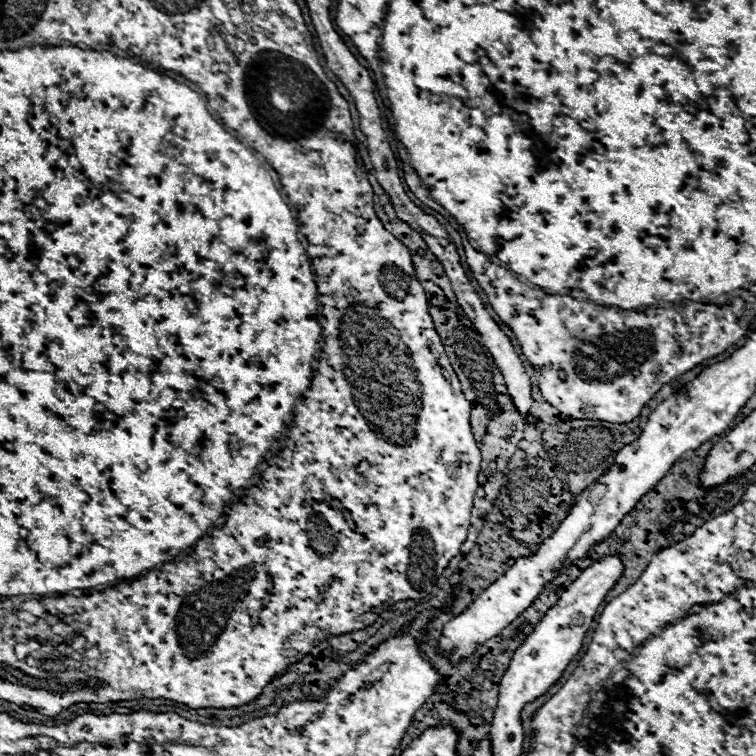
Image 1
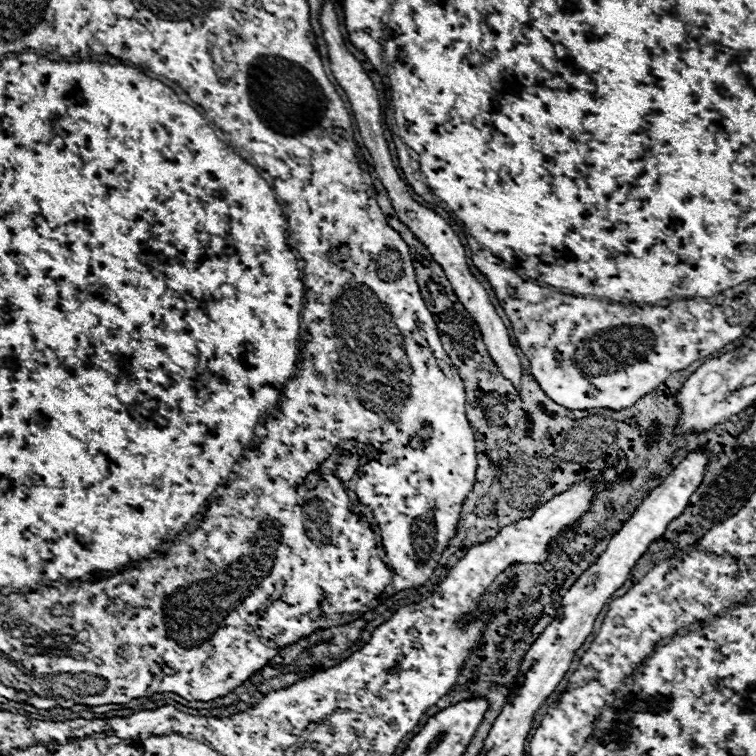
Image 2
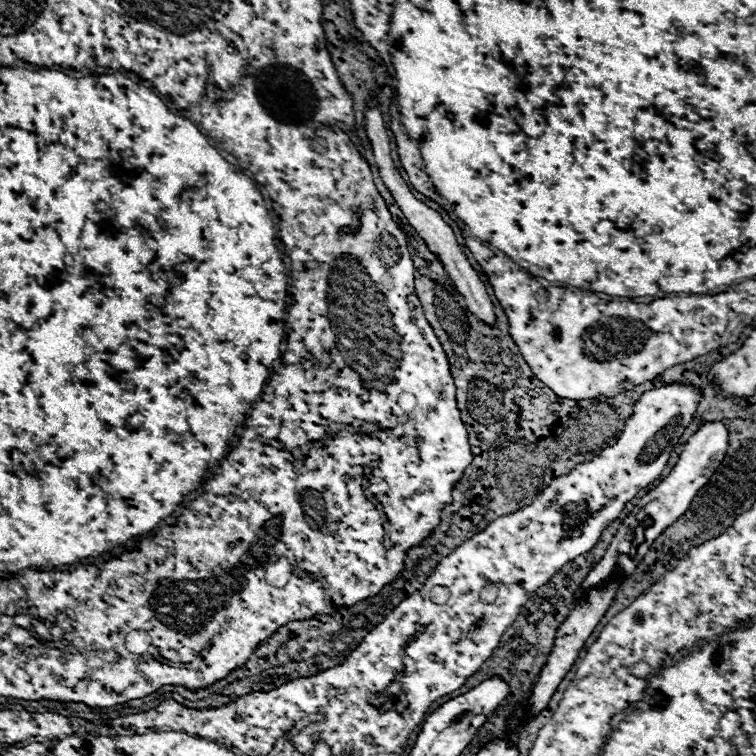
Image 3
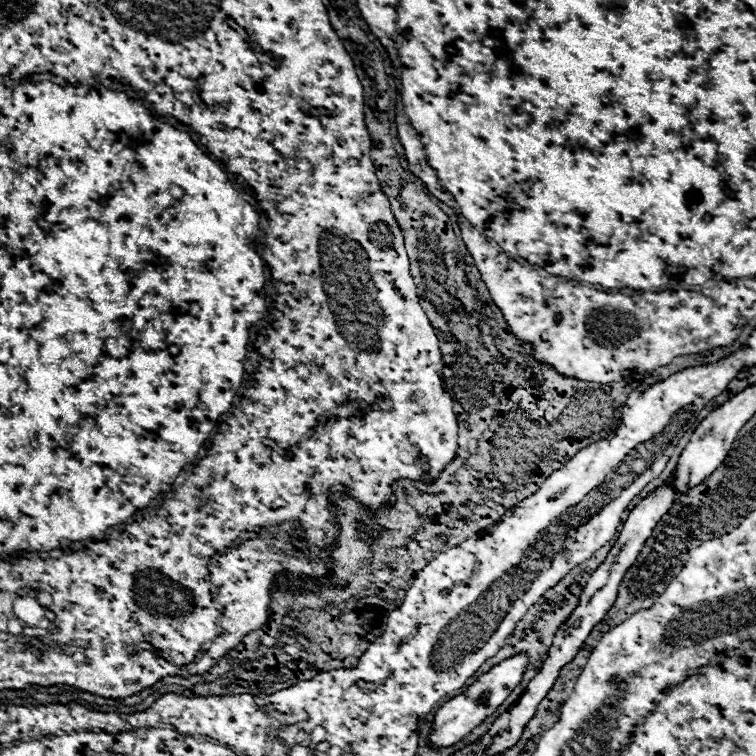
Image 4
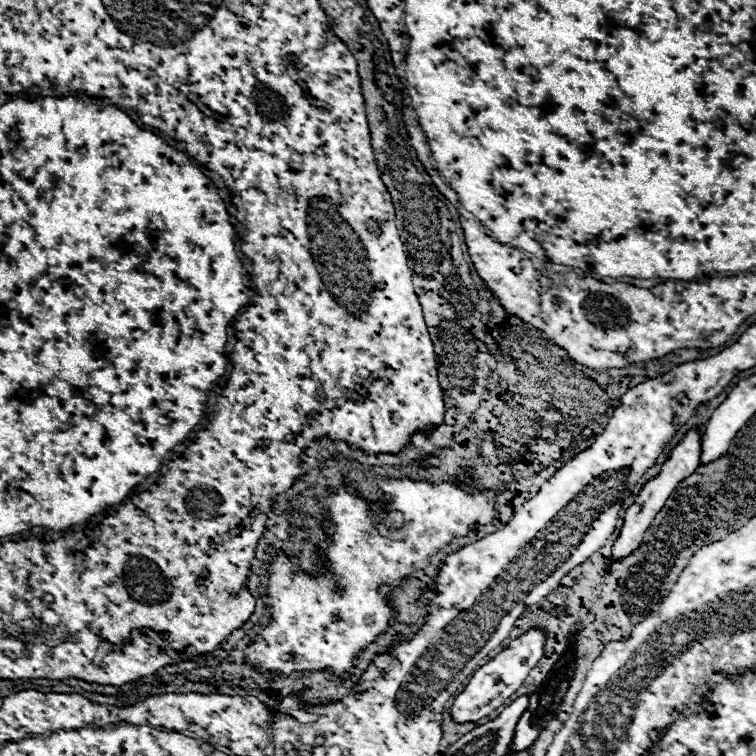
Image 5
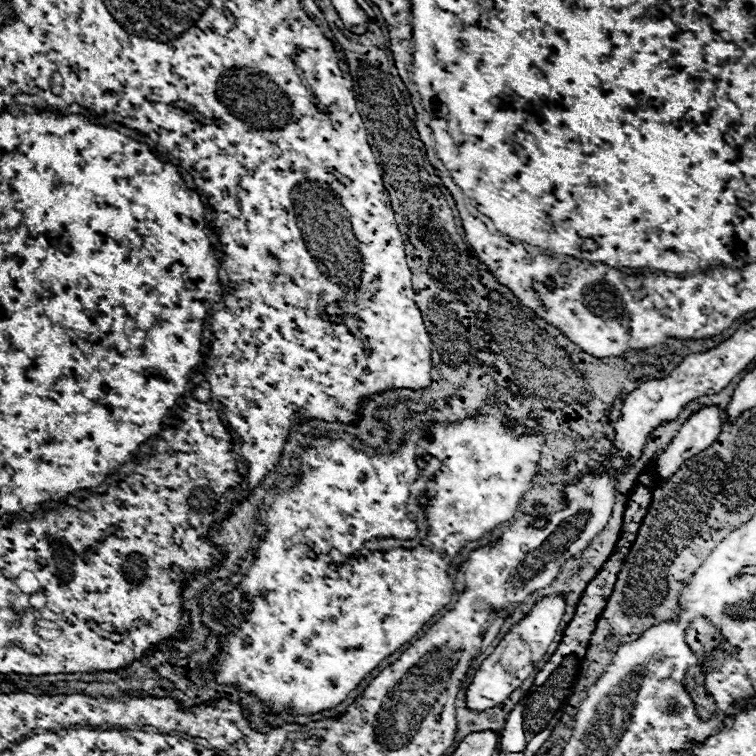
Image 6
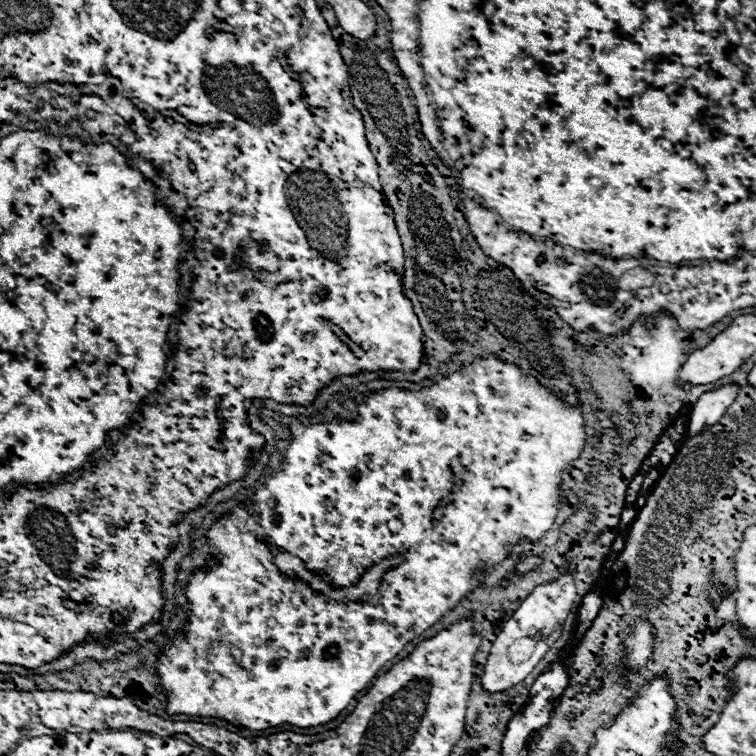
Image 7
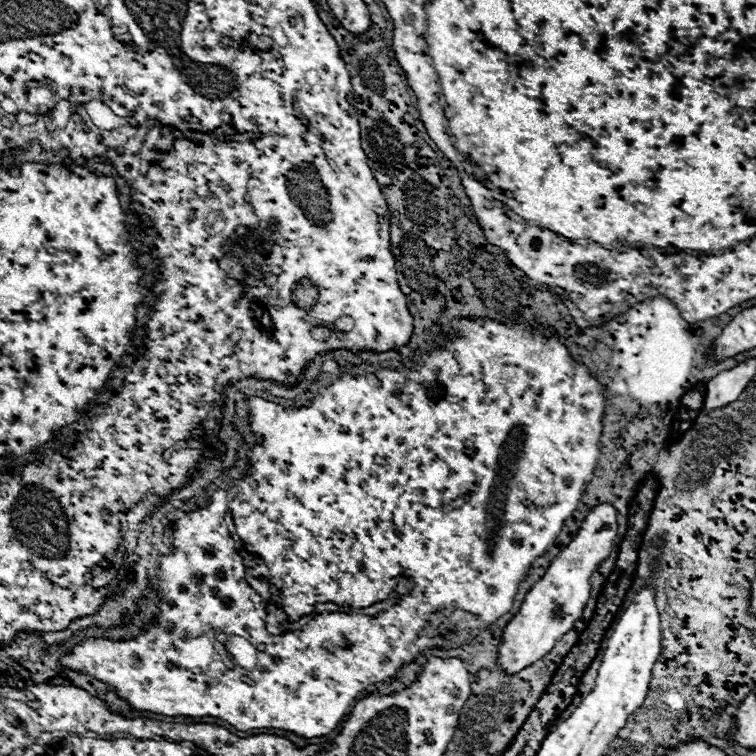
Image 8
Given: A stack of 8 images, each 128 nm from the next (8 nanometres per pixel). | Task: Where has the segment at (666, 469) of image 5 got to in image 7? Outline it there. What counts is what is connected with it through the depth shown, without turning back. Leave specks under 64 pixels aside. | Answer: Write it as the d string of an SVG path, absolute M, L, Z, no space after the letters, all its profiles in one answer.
M726 384L710 392L704 392L690 412L688 436L694 436L716 424L722 418L722 414L728 410L728 406L736 400L738 390L740 390L738 384Z

